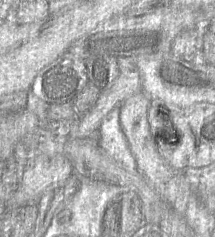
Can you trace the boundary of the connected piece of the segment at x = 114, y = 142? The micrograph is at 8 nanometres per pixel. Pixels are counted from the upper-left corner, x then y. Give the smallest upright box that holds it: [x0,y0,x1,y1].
[98,107,139,173]

